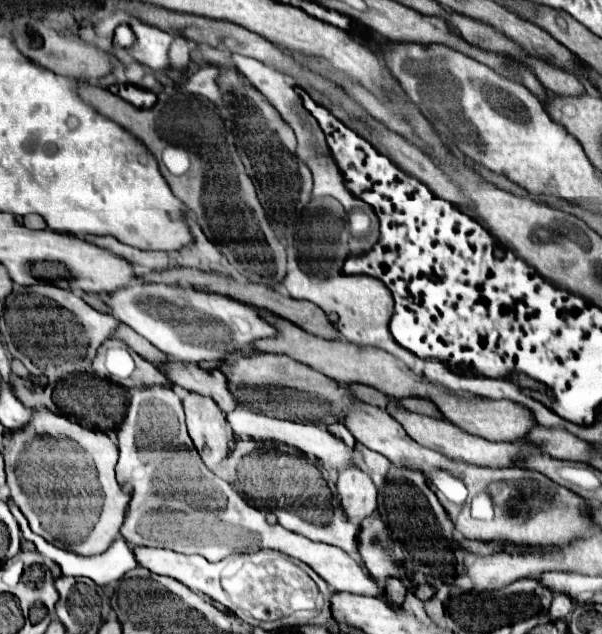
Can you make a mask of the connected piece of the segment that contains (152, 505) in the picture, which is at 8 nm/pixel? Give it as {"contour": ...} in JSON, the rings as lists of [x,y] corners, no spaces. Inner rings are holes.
{"contour":[[[144,386],[128,390],[128,408],[118,428],[120,458],[116,476],[130,494],[130,508],[120,528],[124,540],[132,546],[168,548],[182,554],[200,554],[218,562],[236,552],[258,552],[272,548],[310,564],[334,592],[350,592],[388,600],[386,590],[352,556],[336,546],[312,542],[280,524],[270,526],[266,512],[248,504],[228,482],[214,476],[200,460],[184,424],[184,412],[178,394],[168,386]],[[174,454],[188,454],[184,462],[174,462]]]}

